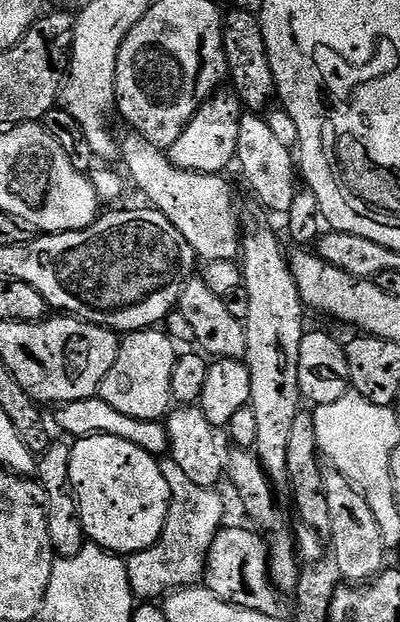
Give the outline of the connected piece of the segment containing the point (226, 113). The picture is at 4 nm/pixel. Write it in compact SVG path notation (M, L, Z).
M221 90L206 100L191 118L191 122L175 138L175 142L167 150L169 161L188 172L211 174L224 173L228 164L232 165L237 158L239 146L239 122L243 115L241 99L232 90Z

